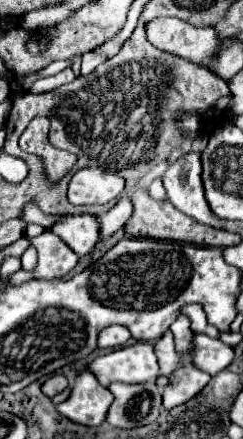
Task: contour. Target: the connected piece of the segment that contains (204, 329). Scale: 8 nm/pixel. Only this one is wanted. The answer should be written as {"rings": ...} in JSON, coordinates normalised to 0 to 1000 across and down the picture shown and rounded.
{"rings":[[[786,690],[786,695],[745,699],[745,708],[753,708],[761,718],[778,718],[778,727],[786,727],[786,749],[794,749],[794,754],[844,759],[844,763],[860,763],[860,768],[901,768],[901,749],[877,745],[877,740],[852,731],[852,718],[844,718],[844,708],[835,708],[827,695],[794,695],[794,690]]]}

